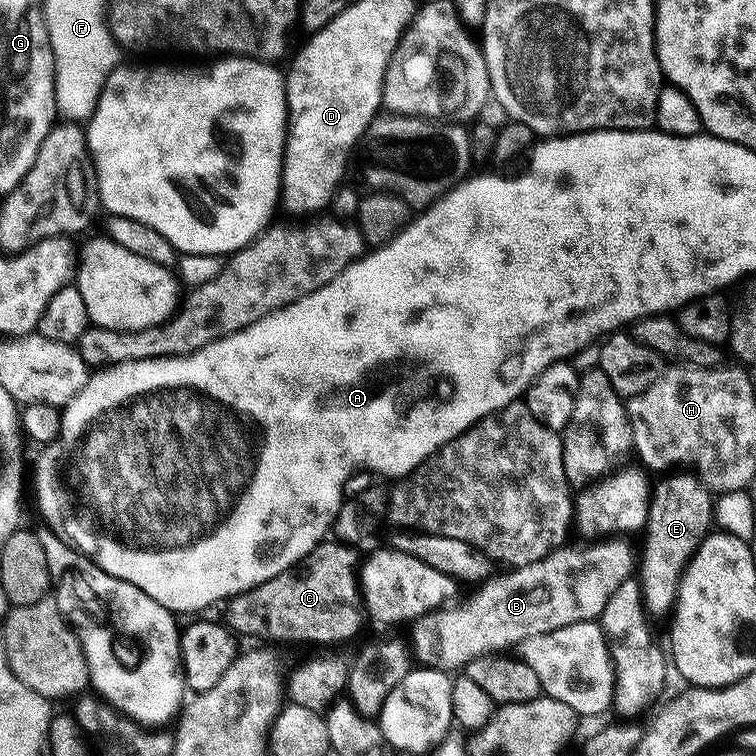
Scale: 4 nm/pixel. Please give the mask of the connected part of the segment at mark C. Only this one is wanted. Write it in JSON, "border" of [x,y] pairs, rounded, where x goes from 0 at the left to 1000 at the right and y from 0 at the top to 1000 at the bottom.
{"border":[[[448,717],[434,718],[419,720],[413,731],[402,737],[389,754],[348,767],[344,772],[335,772],[323,783],[303,787],[294,804],[295,824],[328,849],[390,847],[399,843],[401,836],[418,841],[422,836],[435,839],[471,832],[479,823],[479,812],[474,806],[474,739],[471,741],[470,733],[466,731],[470,729],[462,721]]]}

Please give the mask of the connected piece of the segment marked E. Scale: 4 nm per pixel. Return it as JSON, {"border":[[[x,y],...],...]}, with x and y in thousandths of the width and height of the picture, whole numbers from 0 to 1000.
{"border":[[[894,627],[880,628],[880,635],[869,646],[866,642],[857,675],[854,702],[851,705],[852,737],[848,741],[845,737],[844,741],[847,783],[852,787],[853,806],[864,816],[876,813],[882,804],[885,808],[893,800],[905,753],[910,750],[926,718],[944,698],[943,652],[938,651],[919,628],[889,628]]]}

